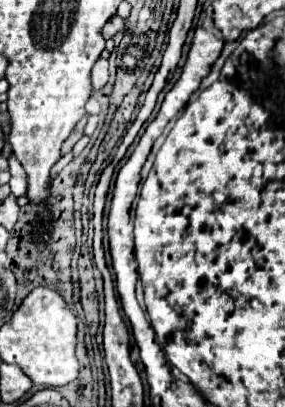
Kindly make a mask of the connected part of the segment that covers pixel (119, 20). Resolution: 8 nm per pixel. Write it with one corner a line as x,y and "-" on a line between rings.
112,16
106,24
104,24
104,30
102,30
102,36
104,38
112,38
114,34
118,34
120,30
124,30
124,18
122,16

